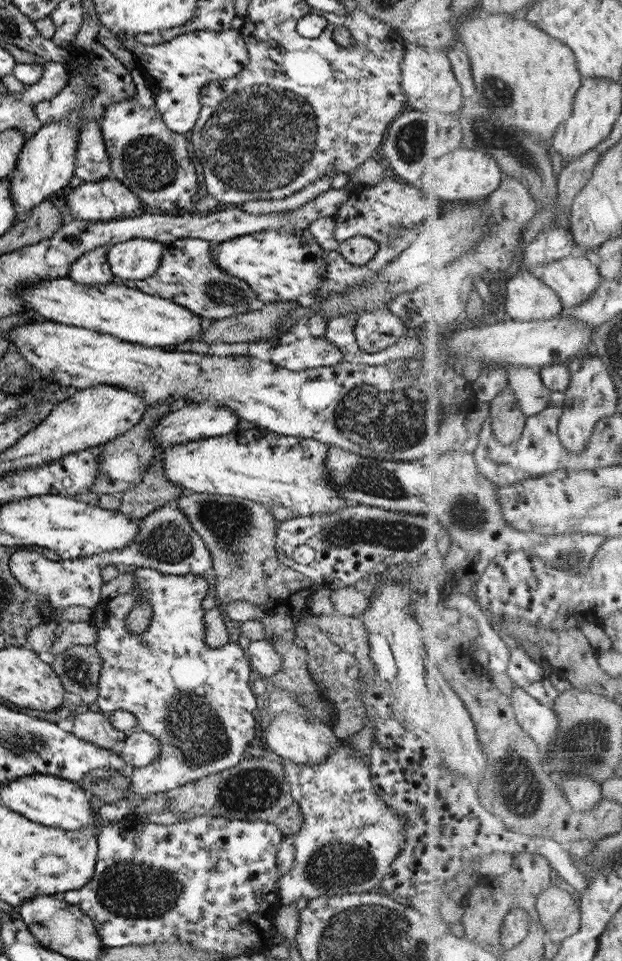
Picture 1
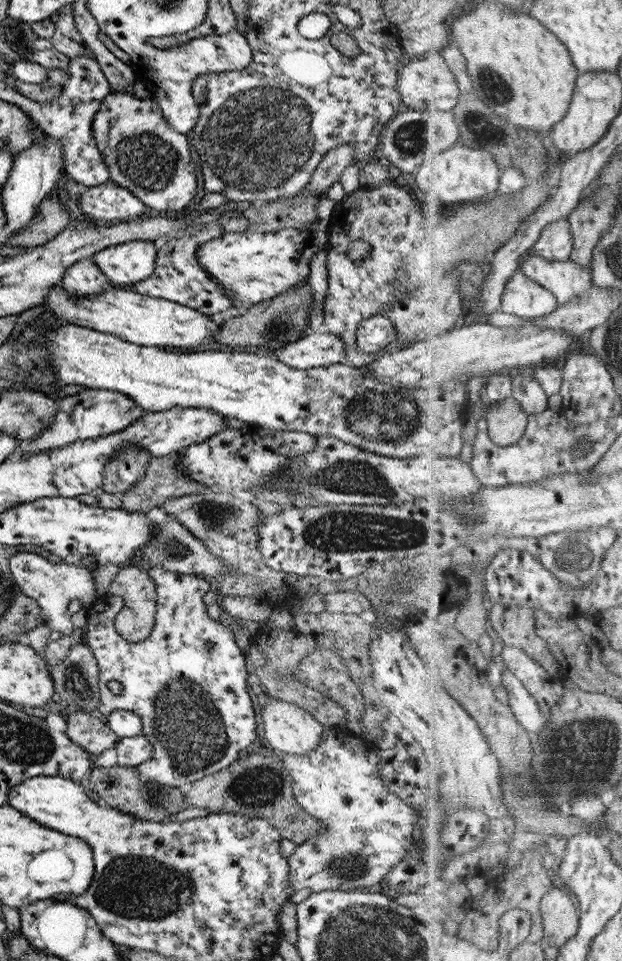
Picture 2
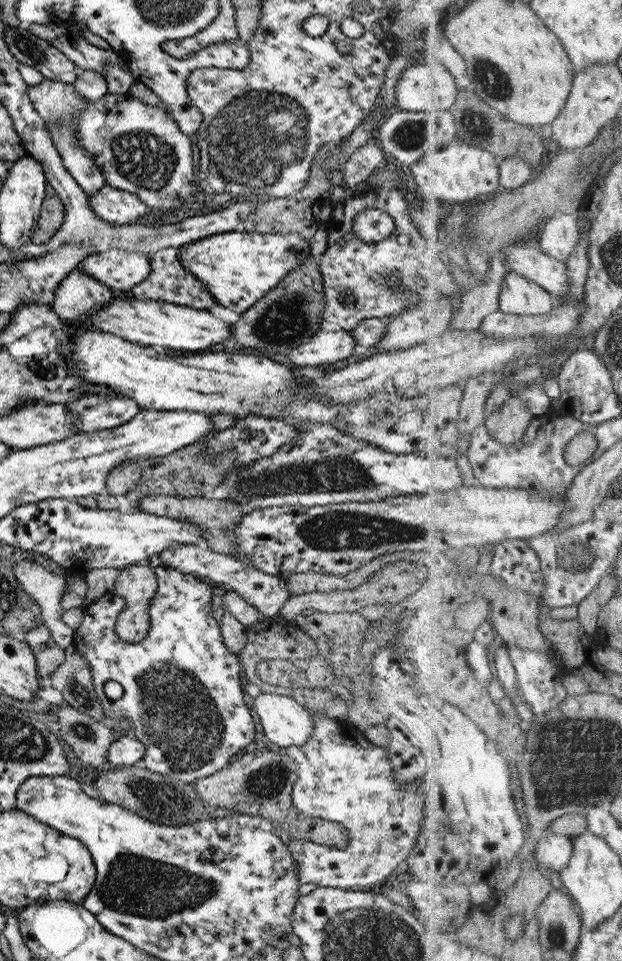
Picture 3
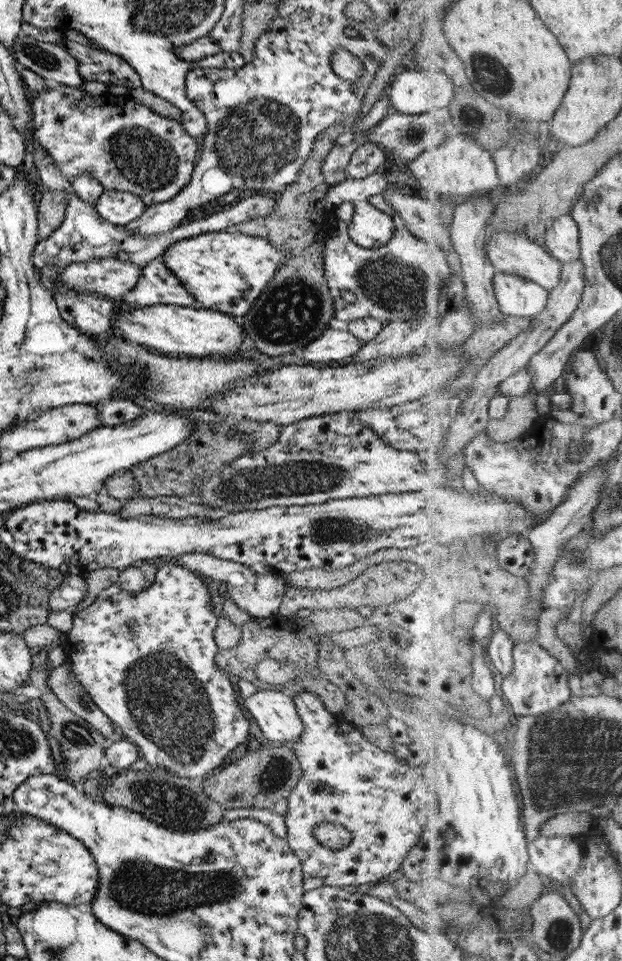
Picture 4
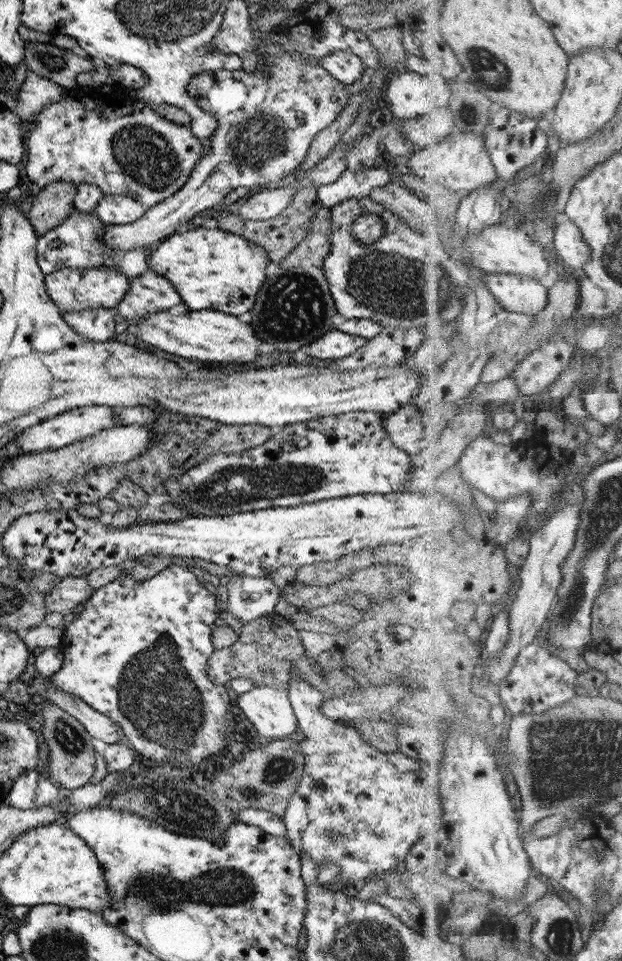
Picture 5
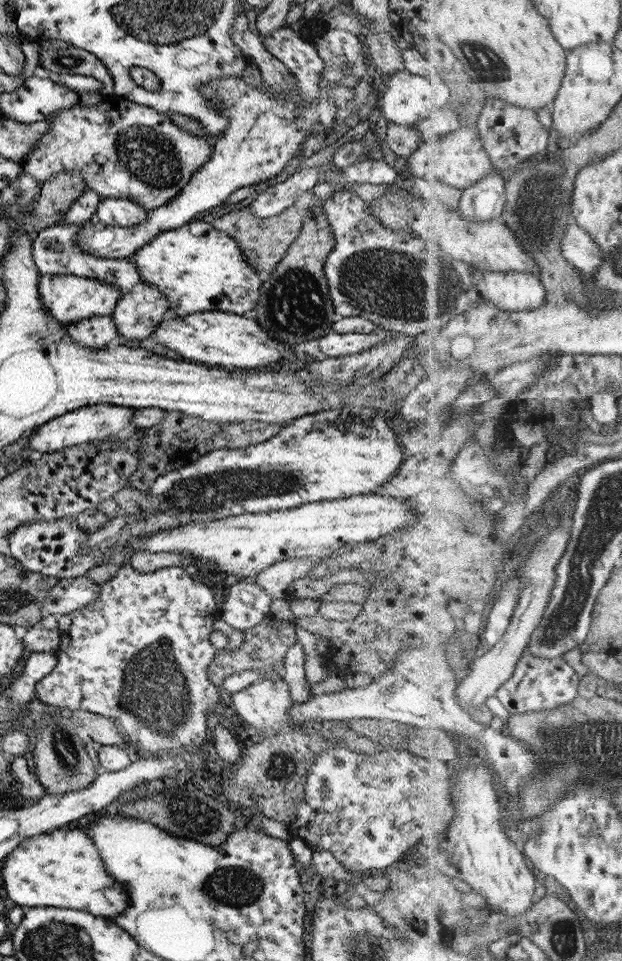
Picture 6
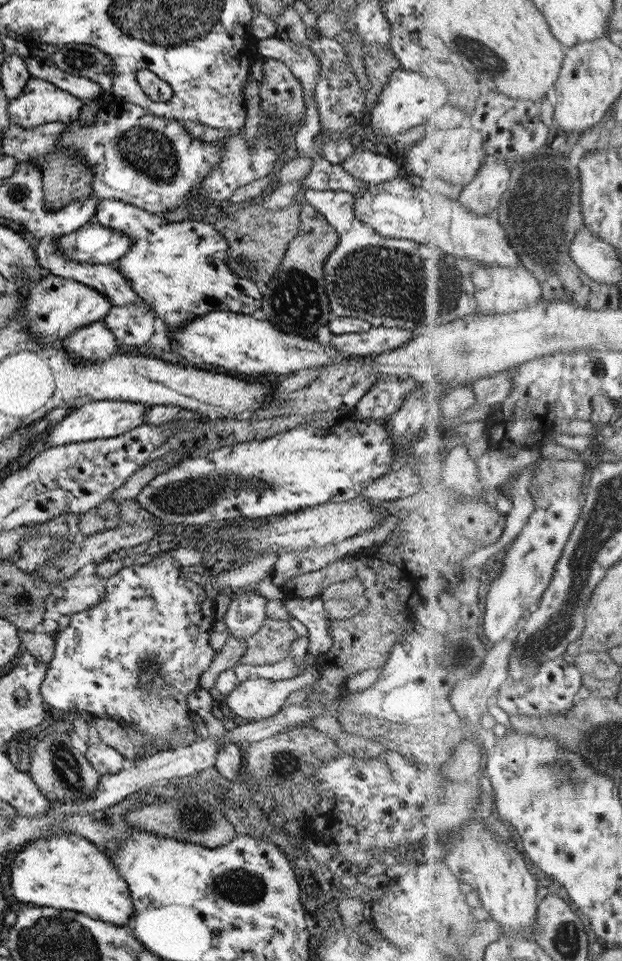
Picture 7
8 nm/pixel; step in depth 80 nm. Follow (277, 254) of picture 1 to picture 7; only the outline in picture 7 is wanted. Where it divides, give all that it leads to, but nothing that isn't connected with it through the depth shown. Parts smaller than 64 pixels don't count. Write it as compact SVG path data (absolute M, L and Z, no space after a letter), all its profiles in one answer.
M100 199L92 220L131 239L127 252L113 262L114 267L124 274L131 291L149 305L154 317L163 321L168 340L172 340L184 322L207 312L251 315L259 310L261 294L255 282L230 271L226 265L227 243L213 225L189 220L165 224L161 216L119 200Z

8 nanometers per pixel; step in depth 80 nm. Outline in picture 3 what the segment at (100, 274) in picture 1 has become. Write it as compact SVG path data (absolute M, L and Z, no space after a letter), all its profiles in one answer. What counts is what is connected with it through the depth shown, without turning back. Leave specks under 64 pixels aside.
M77 266L57 286L51 307L64 323L81 328L88 314L107 305L112 296L111 290Z

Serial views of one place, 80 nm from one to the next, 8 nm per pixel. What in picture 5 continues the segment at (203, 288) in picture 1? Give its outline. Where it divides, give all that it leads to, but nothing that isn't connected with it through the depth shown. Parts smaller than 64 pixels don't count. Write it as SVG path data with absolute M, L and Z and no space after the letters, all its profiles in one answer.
M147 267L143 273L136 276L129 282L129 288L125 290L125 294L121 301L116 305L119 316L128 324L128 329L131 328L129 324L132 322L139 322L146 314L153 314L160 310L167 310L172 306L183 304L179 299L179 295L173 291L173 287L164 276L159 276L156 272Z

